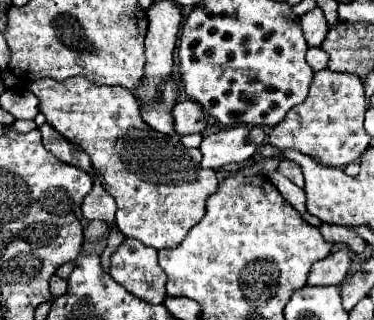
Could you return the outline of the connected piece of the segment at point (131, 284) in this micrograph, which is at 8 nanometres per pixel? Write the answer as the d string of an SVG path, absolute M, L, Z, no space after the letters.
M125 236L125 242L111 254L109 274L133 296L161 304L165 298L167 276L157 264L157 250Z

